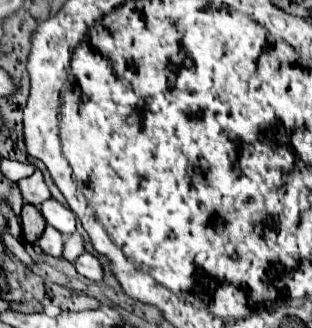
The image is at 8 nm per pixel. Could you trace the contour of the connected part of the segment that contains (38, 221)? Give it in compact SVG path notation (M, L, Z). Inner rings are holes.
M23 205L23 211L21 211L21 229L23 229L23 241L27 243L35 243L39 239L39 235L43 233L43 215L39 215L39 209L37 207L31 207L31 205Z

